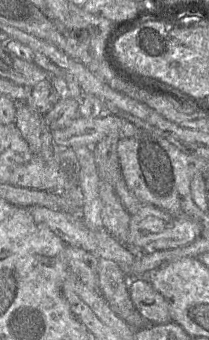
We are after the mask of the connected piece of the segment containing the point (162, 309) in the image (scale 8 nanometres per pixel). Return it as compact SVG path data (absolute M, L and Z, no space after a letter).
M135 278L129 282L130 299L138 313L153 324L167 324L171 322L168 301L149 281Z

